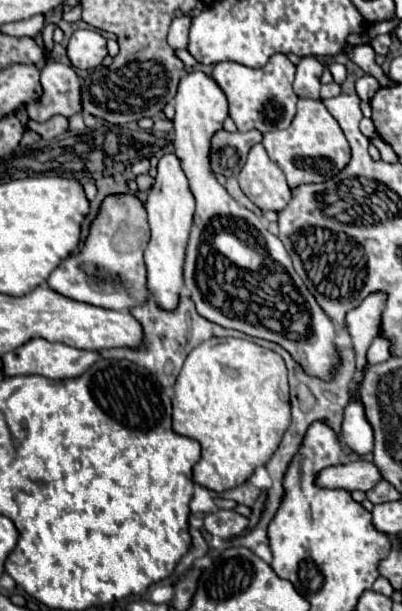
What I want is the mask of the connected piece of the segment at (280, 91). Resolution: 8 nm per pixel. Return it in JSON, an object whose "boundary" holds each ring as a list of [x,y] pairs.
{"boundary":[[[273,54],[263,68],[247,68],[235,62],[219,62],[213,66],[211,78],[221,86],[229,100],[229,116],[237,124],[239,132],[259,130],[285,130],[295,118],[297,112],[297,94],[293,92],[295,64],[285,54]]]}

